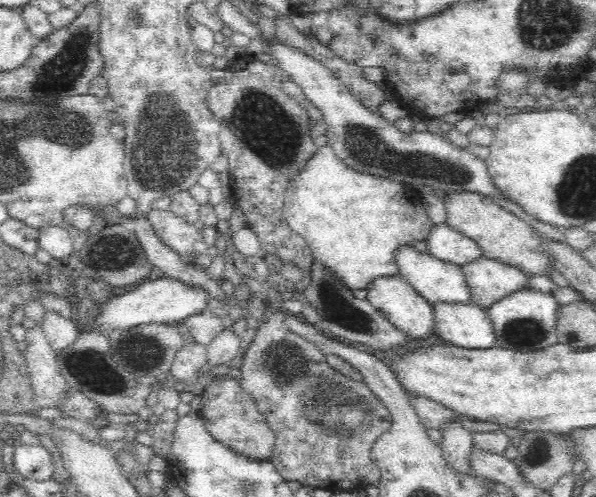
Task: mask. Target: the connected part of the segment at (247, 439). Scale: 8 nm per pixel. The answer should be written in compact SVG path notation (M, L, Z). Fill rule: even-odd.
M228 375L219 377L205 387L198 400L198 412L207 431L224 447L257 461L270 460L274 451L275 433L257 408L256 400L240 385L240 381Z

